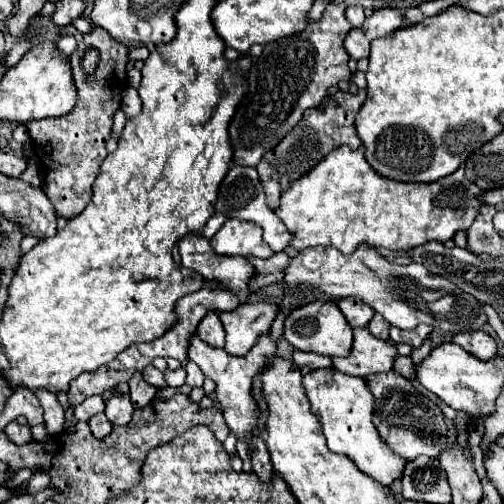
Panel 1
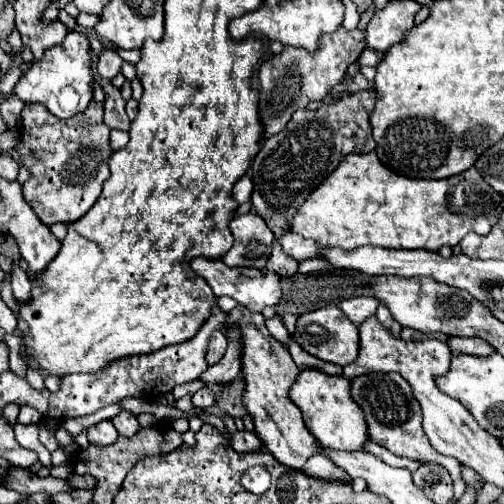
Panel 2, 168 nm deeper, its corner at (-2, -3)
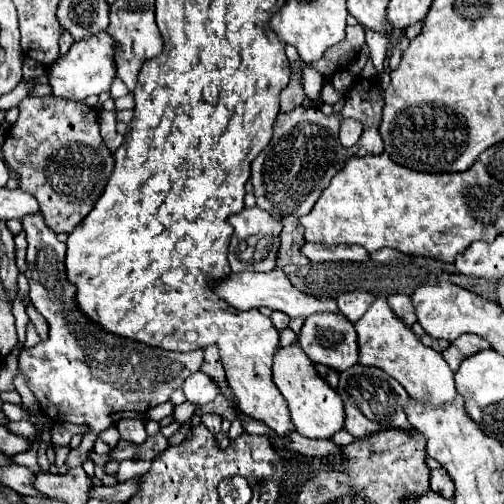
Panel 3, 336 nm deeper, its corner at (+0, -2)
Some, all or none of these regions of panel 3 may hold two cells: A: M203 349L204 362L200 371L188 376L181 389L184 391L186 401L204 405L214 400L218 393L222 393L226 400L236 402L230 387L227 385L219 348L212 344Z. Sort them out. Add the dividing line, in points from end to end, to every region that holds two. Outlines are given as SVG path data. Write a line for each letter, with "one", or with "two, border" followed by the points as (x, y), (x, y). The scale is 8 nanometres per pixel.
A: two, border (200, 371), (209, 375), (215, 381), (219, 392)

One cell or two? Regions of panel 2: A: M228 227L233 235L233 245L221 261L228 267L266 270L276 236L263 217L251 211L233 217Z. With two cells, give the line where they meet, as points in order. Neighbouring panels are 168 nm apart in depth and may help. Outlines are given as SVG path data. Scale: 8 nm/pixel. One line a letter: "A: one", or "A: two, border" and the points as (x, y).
A: one

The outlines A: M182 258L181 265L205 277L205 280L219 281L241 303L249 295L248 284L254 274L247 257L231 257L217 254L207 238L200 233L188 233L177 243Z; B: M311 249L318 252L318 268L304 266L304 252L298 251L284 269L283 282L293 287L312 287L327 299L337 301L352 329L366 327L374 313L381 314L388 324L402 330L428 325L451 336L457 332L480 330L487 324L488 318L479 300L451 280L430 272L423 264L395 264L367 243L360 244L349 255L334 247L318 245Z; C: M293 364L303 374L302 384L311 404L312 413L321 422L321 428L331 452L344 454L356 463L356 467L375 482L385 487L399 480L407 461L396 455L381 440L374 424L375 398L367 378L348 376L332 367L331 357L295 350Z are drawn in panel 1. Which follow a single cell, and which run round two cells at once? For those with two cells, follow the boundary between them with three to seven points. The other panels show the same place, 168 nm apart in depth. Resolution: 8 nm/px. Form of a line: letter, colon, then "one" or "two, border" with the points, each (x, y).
A: one
B: two, border (337, 301), (344, 297), (354, 296), (367, 303), (375, 312)
C: two, border (331, 367), (314, 369), (303, 375)

